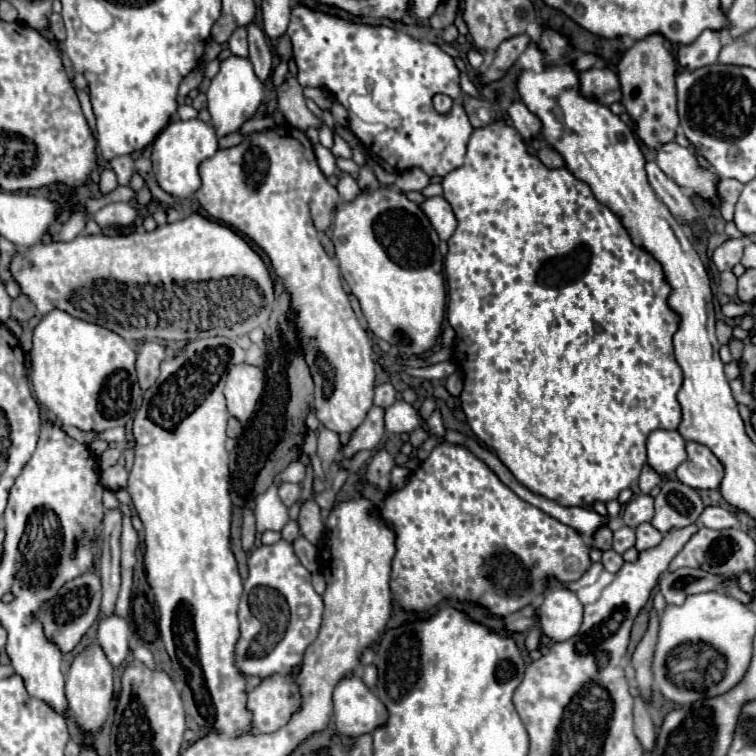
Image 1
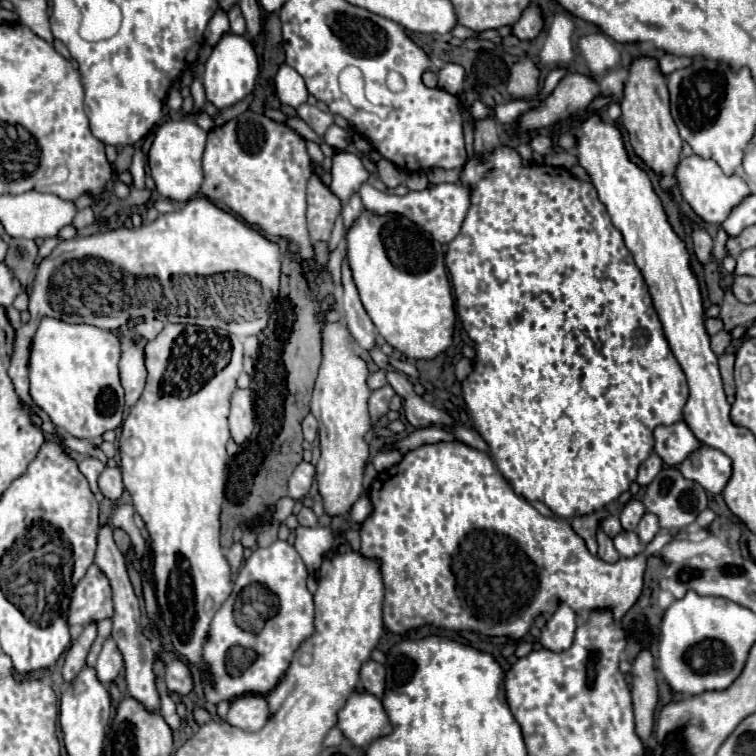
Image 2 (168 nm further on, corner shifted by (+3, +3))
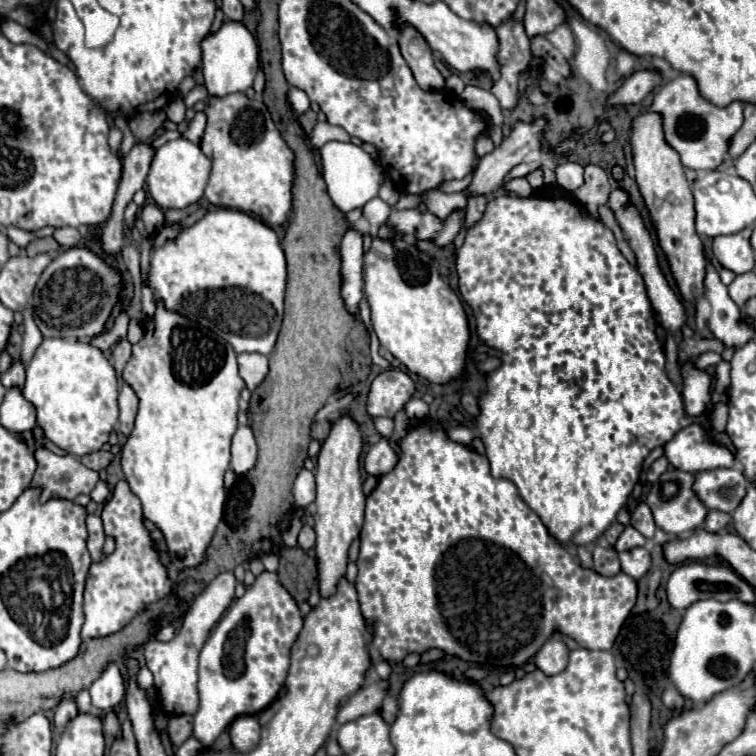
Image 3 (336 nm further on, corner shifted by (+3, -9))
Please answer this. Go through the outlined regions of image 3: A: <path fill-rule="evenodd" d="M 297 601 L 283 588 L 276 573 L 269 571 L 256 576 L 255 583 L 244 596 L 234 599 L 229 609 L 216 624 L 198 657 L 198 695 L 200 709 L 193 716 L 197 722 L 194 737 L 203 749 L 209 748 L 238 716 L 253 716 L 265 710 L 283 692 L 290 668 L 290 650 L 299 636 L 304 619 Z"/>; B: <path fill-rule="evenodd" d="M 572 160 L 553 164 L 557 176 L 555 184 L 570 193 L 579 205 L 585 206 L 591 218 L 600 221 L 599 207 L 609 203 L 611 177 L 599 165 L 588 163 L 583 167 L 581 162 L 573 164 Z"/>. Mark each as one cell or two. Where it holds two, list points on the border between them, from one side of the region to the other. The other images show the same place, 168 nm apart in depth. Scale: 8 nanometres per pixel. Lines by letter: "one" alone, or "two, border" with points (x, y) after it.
A: one
B: two, border (584, 167), (583, 185), (570, 193)

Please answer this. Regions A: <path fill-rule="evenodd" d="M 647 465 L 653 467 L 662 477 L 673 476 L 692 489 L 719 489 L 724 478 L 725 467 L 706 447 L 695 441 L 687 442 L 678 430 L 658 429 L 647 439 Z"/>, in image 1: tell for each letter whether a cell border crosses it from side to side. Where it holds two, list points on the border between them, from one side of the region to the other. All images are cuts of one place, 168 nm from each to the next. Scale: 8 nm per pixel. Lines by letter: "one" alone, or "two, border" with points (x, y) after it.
A: two, border (687, 442), (685, 444), (687, 456), (675, 469), (673, 476)

